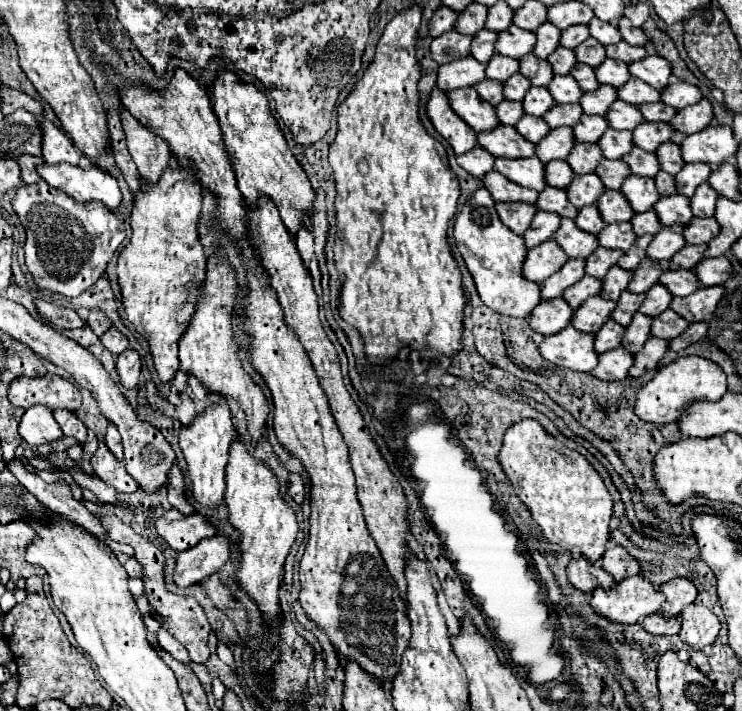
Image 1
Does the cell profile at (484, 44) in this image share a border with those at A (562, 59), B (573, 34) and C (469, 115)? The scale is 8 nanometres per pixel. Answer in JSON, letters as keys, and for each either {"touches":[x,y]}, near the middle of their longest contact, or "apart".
{"A":"apart","B":"apart","C":"apart"}

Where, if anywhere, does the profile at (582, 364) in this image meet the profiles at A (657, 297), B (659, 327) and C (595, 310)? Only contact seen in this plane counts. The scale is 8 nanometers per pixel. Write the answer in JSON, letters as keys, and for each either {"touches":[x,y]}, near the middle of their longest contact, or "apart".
{"A":"apart","B":"apart","C":{"touches":[579,330]}}

